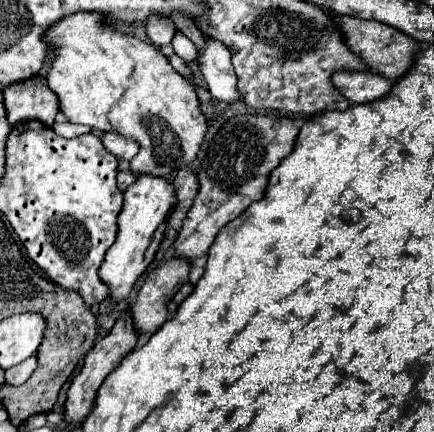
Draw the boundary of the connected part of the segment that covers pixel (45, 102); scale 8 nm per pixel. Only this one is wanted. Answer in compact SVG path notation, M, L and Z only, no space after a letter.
M40 75L12 83L8 89L4 89L4 101L10 125L26 119L38 119L52 125L56 113L60 111L58 95L48 89L46 79Z

